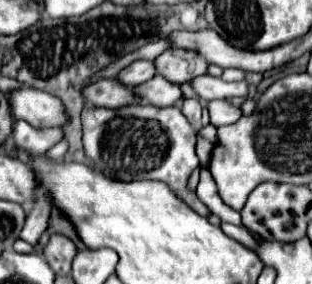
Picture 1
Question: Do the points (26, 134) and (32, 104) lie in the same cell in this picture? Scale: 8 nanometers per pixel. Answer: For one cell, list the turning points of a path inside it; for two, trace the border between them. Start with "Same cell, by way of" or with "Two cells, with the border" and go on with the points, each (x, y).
Two cells, with the border (14, 121), (25, 120), (27, 121), (27, 123), (30, 123), (31, 125), (40, 128), (50, 126), (62, 128)

